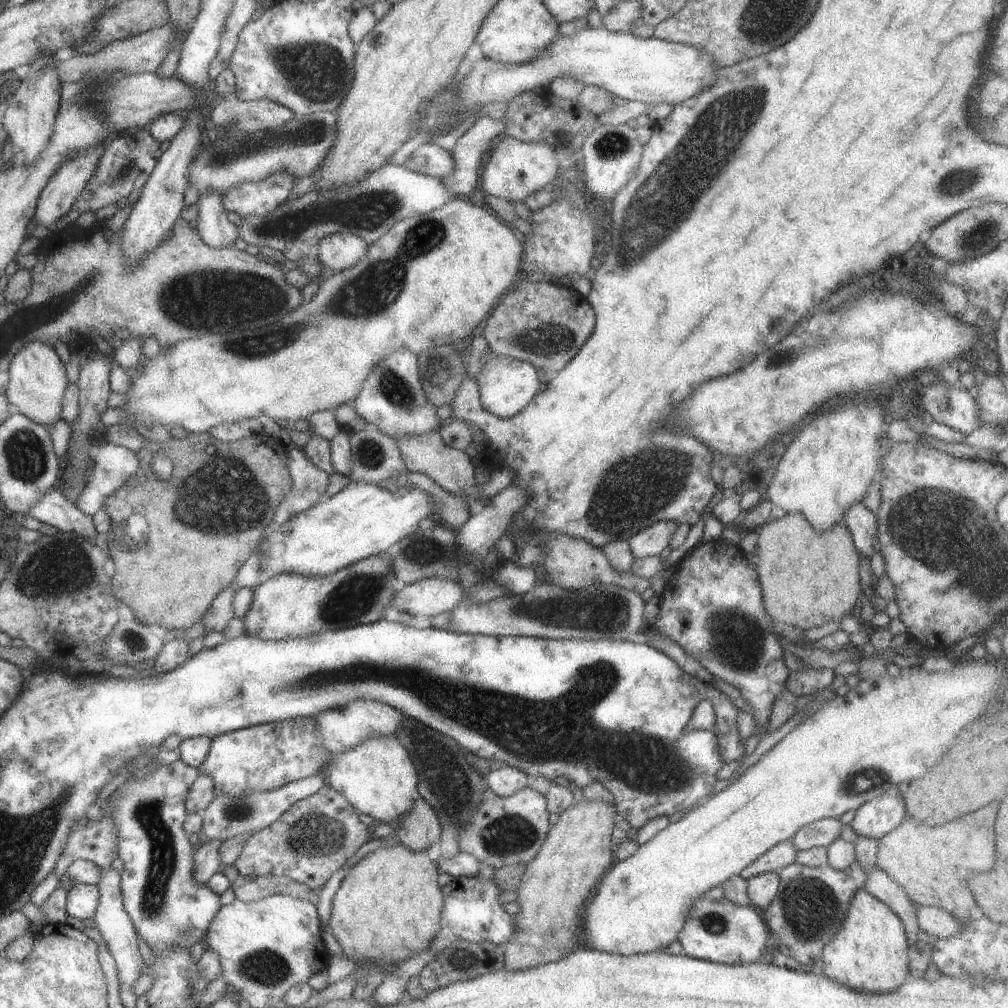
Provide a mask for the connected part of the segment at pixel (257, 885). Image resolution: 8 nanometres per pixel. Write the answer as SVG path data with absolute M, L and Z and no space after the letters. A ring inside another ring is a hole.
M283 875L237 876L230 886L234 892L234 898L243 902L261 900L266 896L282 894L309 901L311 904L317 904L315 889Z

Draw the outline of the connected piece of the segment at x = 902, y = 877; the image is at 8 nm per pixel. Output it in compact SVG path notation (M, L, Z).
M997 800L971 814L933 828L905 816L891 832L879 838L875 855L877 868L883 870L895 884L899 884L914 907L928 906L945 910L959 918L961 926L967 926L972 921L967 914L973 906L973 898L967 890L965 878L971 872L983 872L993 866L995 810Z

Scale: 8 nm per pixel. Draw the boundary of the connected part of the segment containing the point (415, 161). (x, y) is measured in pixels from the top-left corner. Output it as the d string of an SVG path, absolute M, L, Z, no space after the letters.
M428 142L417 146L411 156L406 158L400 166L403 166L405 170L417 172L419 175L441 178L451 172L453 160L451 160L449 152L442 146Z

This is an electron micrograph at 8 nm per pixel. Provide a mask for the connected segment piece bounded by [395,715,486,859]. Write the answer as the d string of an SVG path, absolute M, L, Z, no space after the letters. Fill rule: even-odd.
M403 715L401 724L395 732L398 743L407 750L411 764L415 764L419 775L417 793L431 810L437 814L441 836L439 844L443 859L451 858L459 852L457 836L469 824L469 816L477 810L483 790L486 789L484 776L481 778L467 762L465 752L451 737L443 736L440 732Z

